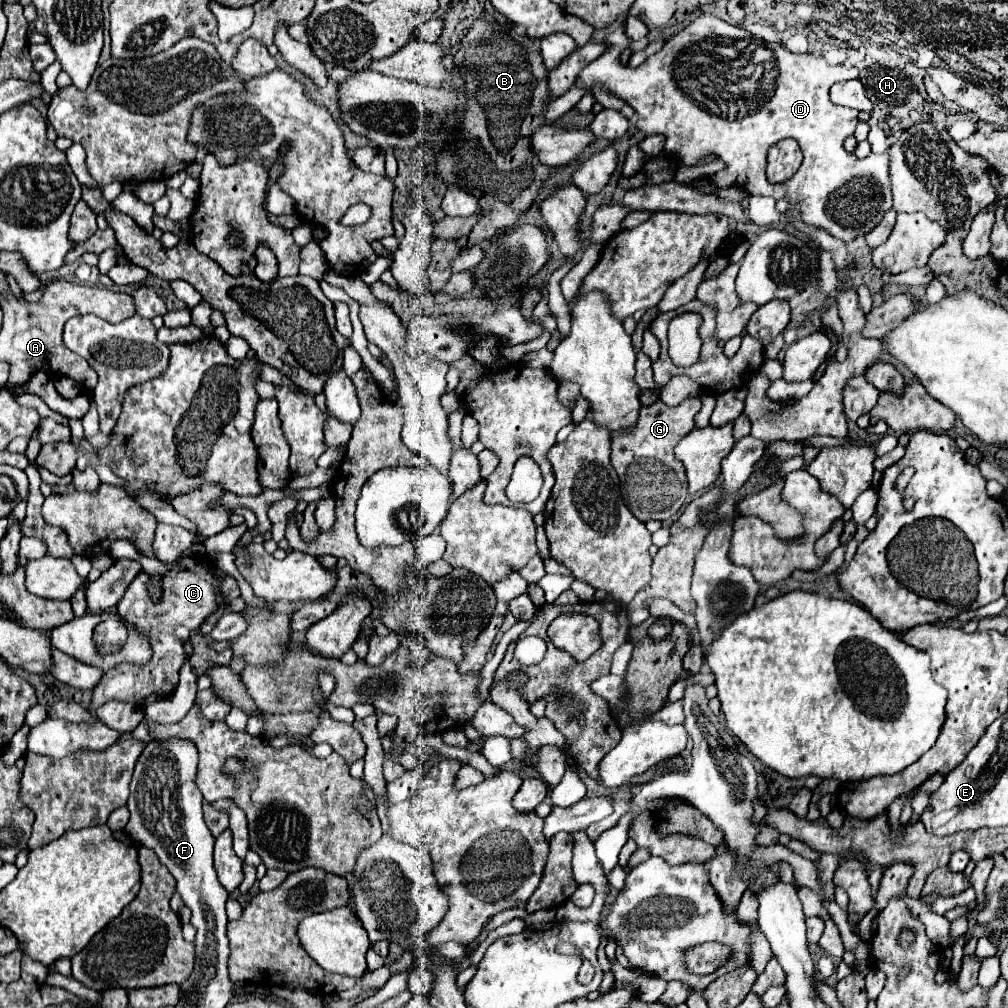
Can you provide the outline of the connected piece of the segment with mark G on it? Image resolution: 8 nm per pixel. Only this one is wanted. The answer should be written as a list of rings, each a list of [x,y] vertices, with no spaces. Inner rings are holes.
[[[687,398],[679,406],[667,406],[655,402],[641,408],[639,420],[631,432],[611,434],[611,464],[619,474],[621,492],[627,508],[641,520],[669,520],[685,504],[687,498],[687,478],[685,466],[673,454],[681,438],[685,438],[695,428],[695,414],[701,410],[699,398]]]

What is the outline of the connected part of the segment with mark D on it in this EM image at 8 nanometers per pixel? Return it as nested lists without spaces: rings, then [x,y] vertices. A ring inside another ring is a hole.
[[[699,14],[695,20],[689,22],[687,28],[675,34],[669,42],[663,44],[657,54],[647,57],[637,68],[623,68],[619,62],[619,51],[621,49],[618,46],[609,46],[603,56],[583,68],[573,88],[593,92],[599,86],[605,88],[609,94],[625,100],[637,112],[637,128],[641,128],[645,134],[663,134],[667,138],[665,152],[677,156],[687,166],[693,166],[701,156],[709,152],[719,154],[727,168],[723,172],[713,174],[713,182],[717,184],[717,188],[739,184],[745,186],[751,194],[773,196],[775,200],[787,194],[791,198],[789,204],[799,202],[803,220],[807,224],[825,228],[839,240],[865,236],[879,224],[883,214],[893,208],[889,174],[885,172],[885,164],[859,164],[855,154],[849,154],[843,146],[845,138],[851,136],[855,132],[855,126],[859,124],[857,110],[835,106],[829,100],[829,88],[835,82],[845,82],[859,76],[855,68],[831,66],[825,58],[817,58],[813,54],[793,54],[781,44],[757,40],[751,32],[741,32],[741,28],[735,28],[713,14]],[[735,30],[739,32],[739,36],[719,34]],[[703,40],[719,40],[719,46],[699,46],[703,44]],[[699,52],[709,52],[709,56],[699,58]],[[783,138],[795,138],[799,142],[799,148],[803,152],[803,164],[791,180],[783,184],[769,184],[765,178],[767,152]]]

